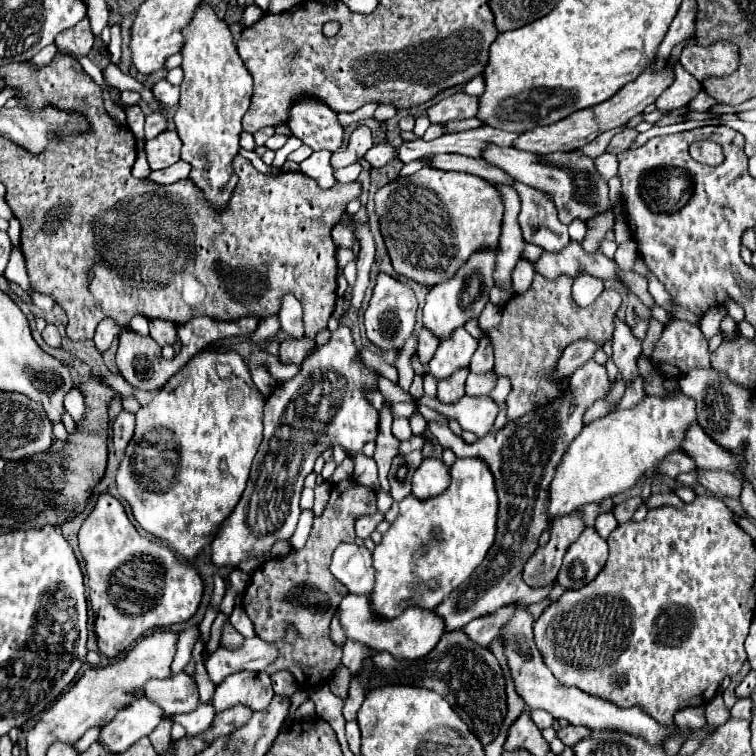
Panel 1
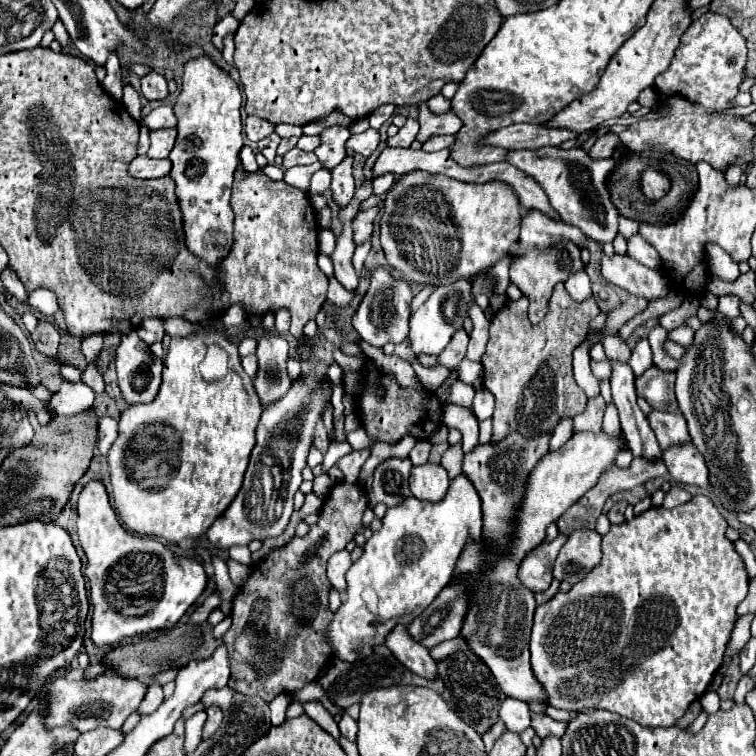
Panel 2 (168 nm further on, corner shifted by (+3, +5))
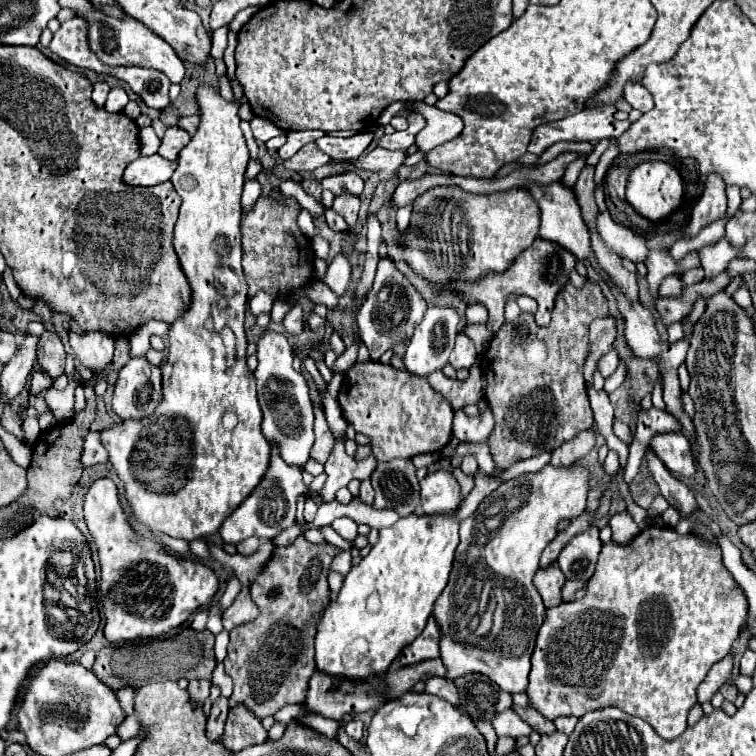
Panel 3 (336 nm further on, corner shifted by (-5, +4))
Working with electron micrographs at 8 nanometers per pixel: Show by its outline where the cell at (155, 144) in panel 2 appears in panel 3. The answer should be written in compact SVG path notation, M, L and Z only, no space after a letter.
M174 126L174 128L168 128L164 138L162 138L162 144L160 144L160 150L158 154L166 160L178 160L178 154L180 150L190 142L190 136L186 130Z

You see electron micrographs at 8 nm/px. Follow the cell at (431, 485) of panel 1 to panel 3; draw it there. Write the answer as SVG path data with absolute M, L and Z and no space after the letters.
M438 470L428 474L422 482L422 508L426 514L450 514L458 510L462 498L460 498L460 486L456 478L450 472Z

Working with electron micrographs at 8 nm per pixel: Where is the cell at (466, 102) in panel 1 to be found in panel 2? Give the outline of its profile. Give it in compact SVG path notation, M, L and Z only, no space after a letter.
M434 95L434 97L430 97L428 99L428 109L432 111L432 113L448 113L450 109L452 109L452 101L450 99L446 99L444 95Z

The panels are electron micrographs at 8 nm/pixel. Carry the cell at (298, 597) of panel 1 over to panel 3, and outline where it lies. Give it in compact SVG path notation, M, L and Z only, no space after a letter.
M302 534L294 540L294 544L274 548L266 568L250 586L252 600L260 610L258 618L230 632L228 656L224 660L224 668L234 680L234 692L228 698L230 708L232 704L248 704L252 712L256 712L256 716L266 718L266 716L274 716L284 704L304 702L308 680L316 672L314 636L316 636L316 624L330 602L330 588L328 588L326 576L330 572L330 562L336 552L340 552L340 548L332 544L322 544L322 546L310 544Z

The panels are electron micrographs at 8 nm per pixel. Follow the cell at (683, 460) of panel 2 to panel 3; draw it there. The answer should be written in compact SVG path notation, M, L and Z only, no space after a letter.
M668 432L660 436L652 436L648 448L664 460L664 466L680 476L694 476L694 460L692 460L692 450L690 450L690 440L684 438L680 432Z

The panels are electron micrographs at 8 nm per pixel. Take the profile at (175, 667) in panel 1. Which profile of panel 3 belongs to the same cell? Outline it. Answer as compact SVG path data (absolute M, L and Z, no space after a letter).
M132 714L132 716L128 716L128 718L120 724L120 728L116 730L116 736L118 736L120 740L128 740L128 738L134 736L134 734L138 734L138 718Z

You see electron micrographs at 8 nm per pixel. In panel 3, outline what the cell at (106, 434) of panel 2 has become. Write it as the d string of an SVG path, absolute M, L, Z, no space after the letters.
M88 432L84 436L84 448L82 448L82 458L80 458L84 468L108 462L108 454L106 454L104 446L100 444L98 436L100 436L100 432Z

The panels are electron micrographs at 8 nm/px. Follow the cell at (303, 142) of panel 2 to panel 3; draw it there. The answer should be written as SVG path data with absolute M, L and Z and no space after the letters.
M358 132L350 138L334 138L334 136L322 136L316 140L320 150L324 150L332 160L350 160L360 158L362 152L372 142L372 132Z

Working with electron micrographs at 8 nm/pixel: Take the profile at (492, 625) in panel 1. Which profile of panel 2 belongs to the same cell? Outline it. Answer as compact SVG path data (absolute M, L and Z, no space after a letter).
M454 637L454 639L444 641L432 648L430 654L432 658L438 662L442 661L442 659L446 659L446 657L450 657L450 655L453 655L456 651L467 650L469 650L468 643L464 643L464 639L460 639L460 637Z

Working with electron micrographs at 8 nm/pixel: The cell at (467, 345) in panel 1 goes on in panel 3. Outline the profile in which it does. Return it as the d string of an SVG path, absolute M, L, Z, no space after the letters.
M460 332L456 336L456 344L454 344L454 350L450 354L450 364L460 370L460 368L472 368L474 364L478 364L478 352L474 348L474 342L464 334Z

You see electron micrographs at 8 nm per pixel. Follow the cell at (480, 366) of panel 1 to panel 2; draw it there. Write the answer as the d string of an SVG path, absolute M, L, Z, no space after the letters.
M464 359L464 361L458 365L458 373L460 373L460 381L470 383L470 385L474 385L476 389L482 387L482 373L484 373L484 367L482 367L480 361Z

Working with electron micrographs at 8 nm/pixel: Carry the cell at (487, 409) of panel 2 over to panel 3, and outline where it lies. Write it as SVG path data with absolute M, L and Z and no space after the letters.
M464 410L454 412L454 438L458 438L460 444L476 444L484 442L494 428L492 412L486 410L474 420L466 420Z

